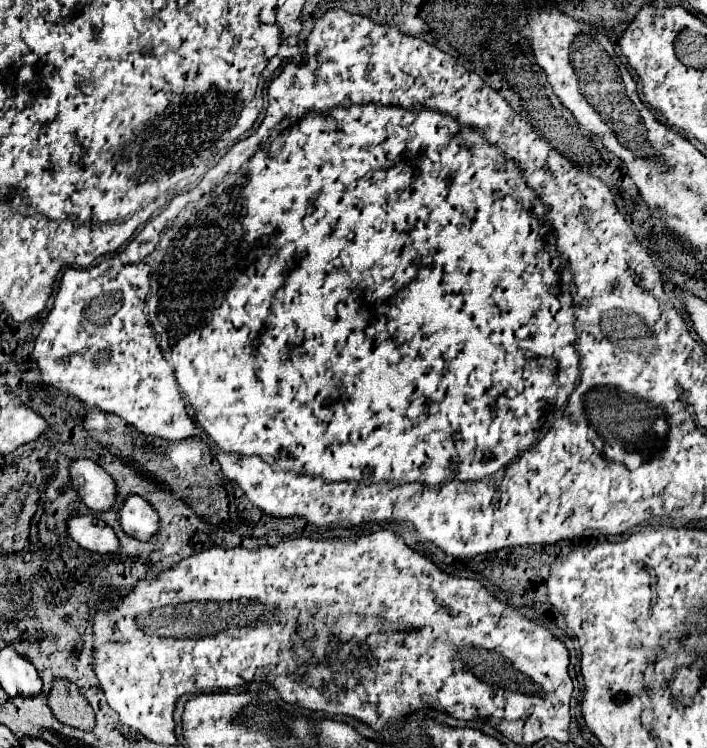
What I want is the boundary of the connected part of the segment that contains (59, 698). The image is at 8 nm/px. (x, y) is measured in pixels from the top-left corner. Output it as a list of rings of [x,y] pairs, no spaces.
[[[56,679],[48,693],[48,707],[54,711],[54,717],[70,727],[92,731],[94,729],[94,711],[80,689],[66,681]]]

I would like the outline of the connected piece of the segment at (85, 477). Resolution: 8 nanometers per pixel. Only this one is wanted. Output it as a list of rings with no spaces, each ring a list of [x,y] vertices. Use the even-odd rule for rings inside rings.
[[[90,459],[72,461],[70,481],[82,503],[92,511],[106,511],[116,501],[114,479]]]

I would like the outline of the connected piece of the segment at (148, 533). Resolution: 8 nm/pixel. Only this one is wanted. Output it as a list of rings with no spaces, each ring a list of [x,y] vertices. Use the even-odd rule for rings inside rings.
[[[128,495],[120,507],[120,525],[126,535],[148,541],[158,529],[158,515],[140,495]]]

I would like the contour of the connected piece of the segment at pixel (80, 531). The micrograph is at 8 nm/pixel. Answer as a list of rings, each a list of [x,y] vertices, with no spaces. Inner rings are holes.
[[[74,515],[66,523],[68,535],[84,549],[98,553],[112,553],[118,549],[118,537],[110,525],[96,521],[94,515]]]

